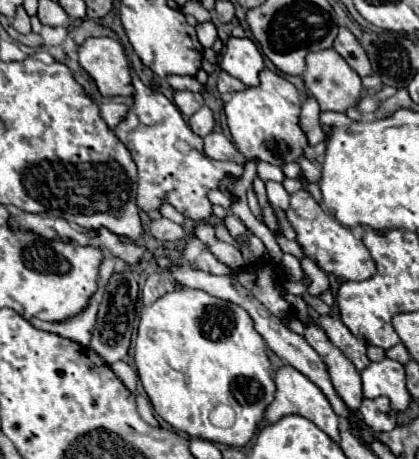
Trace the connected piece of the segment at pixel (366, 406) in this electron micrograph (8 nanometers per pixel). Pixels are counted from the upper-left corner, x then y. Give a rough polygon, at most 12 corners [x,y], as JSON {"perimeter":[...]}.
{"perimeter":[[387,397],[363,399],[361,417],[375,433],[395,429]]}

